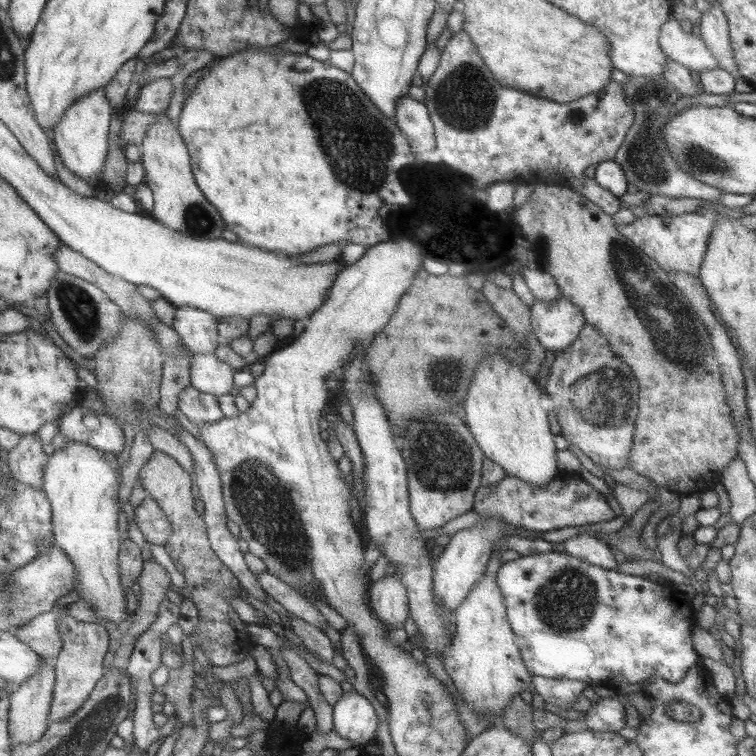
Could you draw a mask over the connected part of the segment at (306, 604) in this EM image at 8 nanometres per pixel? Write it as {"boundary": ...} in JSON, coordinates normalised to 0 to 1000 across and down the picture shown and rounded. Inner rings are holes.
{"boundary":[[[354,754],[347,755],[340,766],[351,783],[361,788],[365,796],[370,796],[381,811],[390,812],[394,817],[419,828],[422,832],[433,825],[431,816],[409,791],[398,787],[397,782],[378,770],[373,770],[364,759]]]}

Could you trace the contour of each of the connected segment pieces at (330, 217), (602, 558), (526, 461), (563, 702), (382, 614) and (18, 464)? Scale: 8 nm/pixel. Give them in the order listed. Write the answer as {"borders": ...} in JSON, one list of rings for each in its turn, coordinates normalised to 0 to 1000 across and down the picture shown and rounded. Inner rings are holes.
{"borders":[[[[364,60],[360,67],[356,65],[356,69],[351,69],[351,65],[344,65],[344,62],[325,61],[310,71],[286,74],[280,82],[270,103],[258,114],[255,123],[246,130],[234,168],[249,194],[261,245],[280,272],[286,274],[299,294],[299,300],[310,311],[315,311],[315,316],[320,317],[323,324],[390,341],[410,335],[421,327],[446,323],[454,317],[476,323],[481,328],[496,325],[503,320],[513,320],[517,316],[516,307],[508,299],[509,292],[503,287],[501,278],[509,270],[542,270],[545,267],[542,257],[537,254],[529,238],[529,225],[548,217],[552,209],[525,161],[512,155],[488,131],[464,97],[450,93],[437,79],[421,81],[406,71],[373,66],[369,60]]],[[[771,705],[749,713],[746,728],[749,733],[774,741],[780,746],[795,749],[800,753],[813,753],[819,746],[812,739],[807,722],[791,709]]],[[[651,470],[635,479],[638,484],[630,489],[627,503],[622,508],[622,519],[616,526],[616,561],[632,590],[638,594],[643,606],[651,611],[661,614],[668,622],[669,630],[681,630],[704,643],[722,643],[728,640],[737,630],[741,620],[735,610],[735,590],[733,578],[728,570],[725,560],[725,546],[714,538],[716,515],[709,500],[696,496],[689,487],[692,481],[683,483],[675,475],[667,475],[661,470]]],[[[705,893],[705,905],[708,915],[722,931],[730,933],[730,937],[742,944],[757,938],[759,929],[778,907],[769,899],[733,898],[709,893]]],[[[522,759],[489,771],[488,791],[496,813],[513,833],[534,828],[542,813],[540,776]]],[[[49,573],[28,575],[24,590],[12,595],[12,615],[20,635],[48,648],[57,648],[58,628],[65,603],[56,594],[56,583]]]]}

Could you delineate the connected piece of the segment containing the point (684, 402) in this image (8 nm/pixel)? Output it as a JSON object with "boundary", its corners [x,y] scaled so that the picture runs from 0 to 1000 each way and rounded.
{"boundary":[[[709,242],[700,266],[680,271],[673,279],[693,312],[720,333],[722,357],[735,372],[742,392],[769,410],[774,426],[792,437],[807,462],[833,485],[845,505],[845,546],[832,618],[873,646],[898,655],[944,649],[959,619],[978,601],[980,571],[975,569],[975,556],[962,530],[956,493],[944,474],[937,433],[905,392],[902,399],[897,399],[899,386],[889,365],[833,316],[825,315],[810,287],[749,245]]]}

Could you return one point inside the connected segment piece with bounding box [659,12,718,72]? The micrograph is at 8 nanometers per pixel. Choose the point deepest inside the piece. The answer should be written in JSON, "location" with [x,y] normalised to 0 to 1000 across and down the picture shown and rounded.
{"location":[898,57]}

